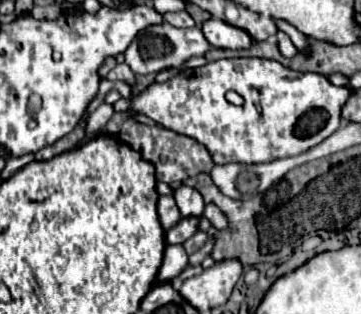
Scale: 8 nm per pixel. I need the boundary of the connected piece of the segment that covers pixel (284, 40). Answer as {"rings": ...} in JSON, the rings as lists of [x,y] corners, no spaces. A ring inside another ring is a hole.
{"rings":[[[278,31],[276,37],[278,41],[279,50],[282,55],[286,55],[286,57],[294,57],[294,55],[298,53],[298,49],[294,47],[292,39],[290,39],[290,37],[286,35],[286,33]]]}

